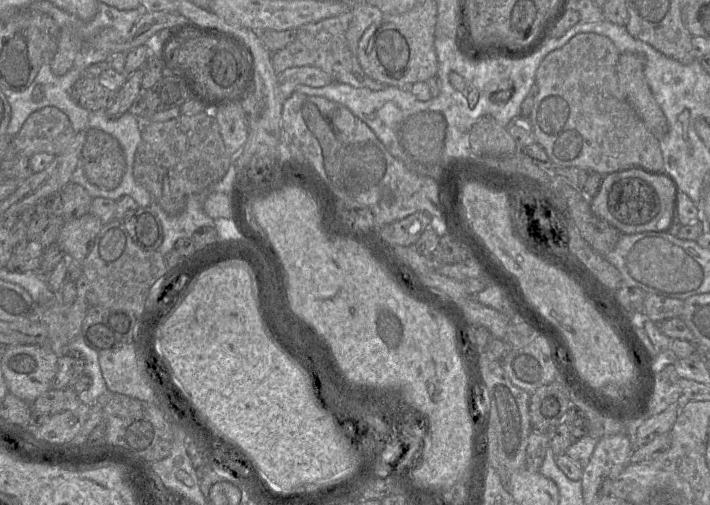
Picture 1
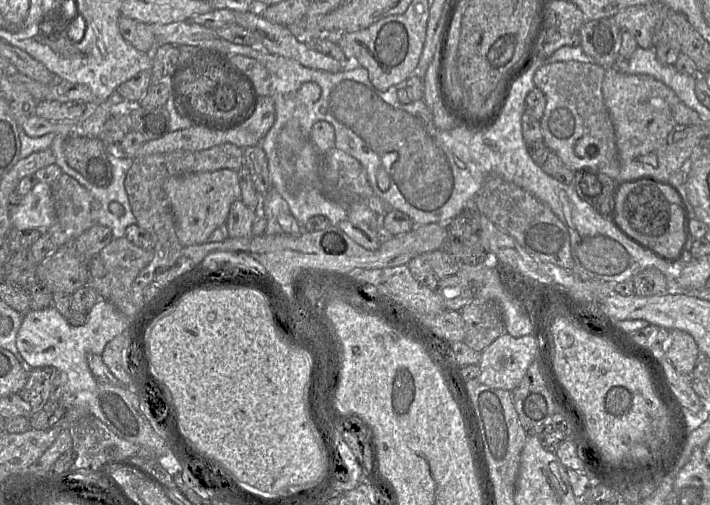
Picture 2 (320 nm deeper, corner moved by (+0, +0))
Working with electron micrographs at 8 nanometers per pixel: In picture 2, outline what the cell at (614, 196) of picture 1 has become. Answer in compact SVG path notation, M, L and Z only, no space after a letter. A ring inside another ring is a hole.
M641 180L625 183L616 197L616 219L622 229L655 250L664 259L675 259L684 241L684 219L676 192L669 186Z

